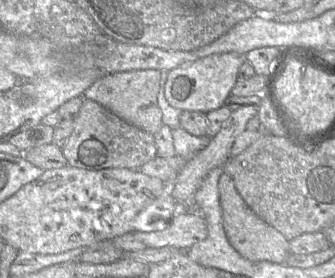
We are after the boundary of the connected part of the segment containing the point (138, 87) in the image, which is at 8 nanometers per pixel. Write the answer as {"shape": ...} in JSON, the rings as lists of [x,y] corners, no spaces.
{"shape":[[[157,69],[130,70],[103,75],[83,93],[124,121],[154,135],[162,123],[162,111],[158,106],[161,71]]]}

